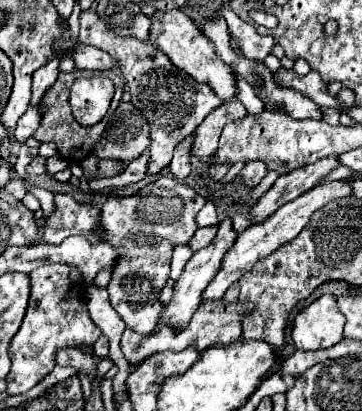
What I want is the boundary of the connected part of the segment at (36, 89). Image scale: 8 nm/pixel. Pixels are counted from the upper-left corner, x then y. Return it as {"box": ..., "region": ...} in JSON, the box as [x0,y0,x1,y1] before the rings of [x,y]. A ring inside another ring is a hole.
{"box":[31,57,59,105],"region":[[[53,57],[49,59],[41,69],[37,69],[33,73],[33,97],[31,97],[31,105],[39,105],[41,101],[41,95],[45,95],[45,91],[55,83],[57,79],[57,73],[59,73],[59,59]]]}

